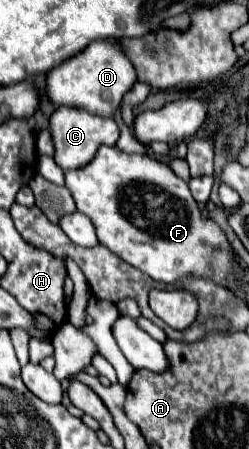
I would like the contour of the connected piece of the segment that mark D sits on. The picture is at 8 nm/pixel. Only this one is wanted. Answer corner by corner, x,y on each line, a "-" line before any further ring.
115,38
91,42
81,54
67,58
57,70
51,70
47,76
47,94
57,106
77,106
85,108
91,114
111,116
119,106
123,96
137,82
137,74
127,54
121,50

